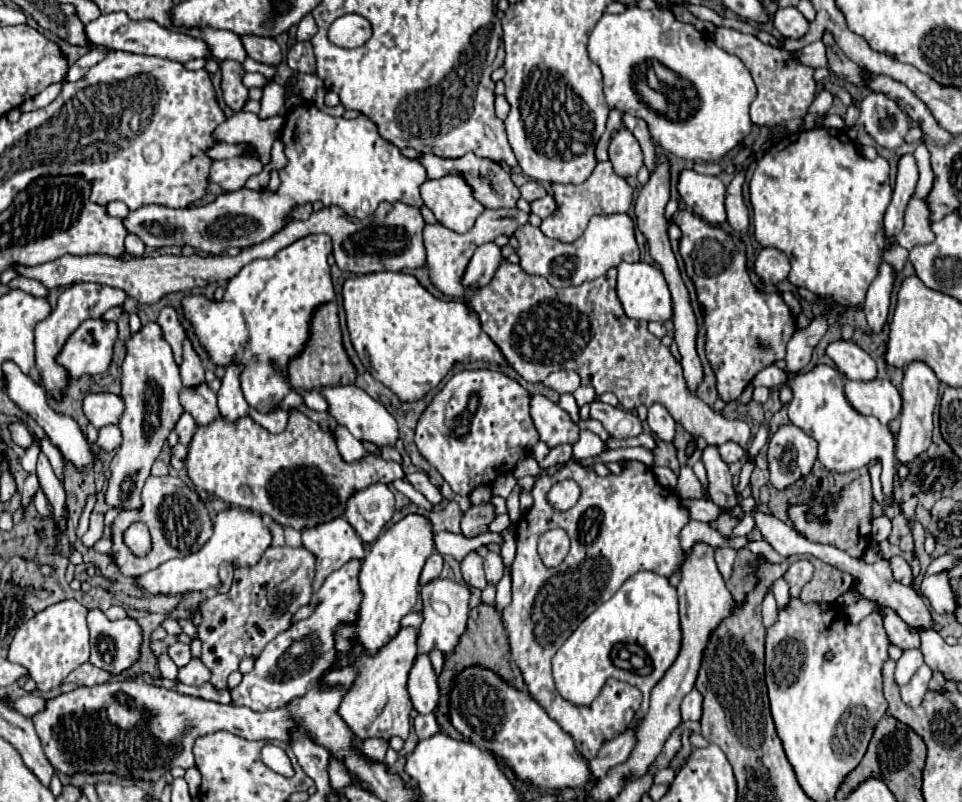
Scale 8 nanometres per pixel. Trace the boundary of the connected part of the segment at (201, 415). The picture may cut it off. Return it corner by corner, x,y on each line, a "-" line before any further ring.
200,384
196,388
182,388
180,404
184,412
188,412
198,426
214,422
220,412
216,406
216,394
208,388
208,384

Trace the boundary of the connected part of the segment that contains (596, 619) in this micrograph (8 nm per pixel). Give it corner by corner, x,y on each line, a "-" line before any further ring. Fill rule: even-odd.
638,572
630,576
622,588
604,604
600,604
560,646
552,658
556,690
568,702
580,706
590,704
602,690
608,678
618,678
636,686
642,692
642,703
628,728
634,728
638,720
649,710
650,690
660,682
666,670
674,664
682,642
682,630
678,620
678,596
676,588
668,578
654,572
-
616,644
640,644
650,656
650,674
640,674
640,668
630,662
630,658
616,658
612,648

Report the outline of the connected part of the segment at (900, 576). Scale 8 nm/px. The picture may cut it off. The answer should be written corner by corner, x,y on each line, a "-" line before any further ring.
900,556
892,558
892,560
890,560
890,564
892,564
892,570
894,570
894,578
896,578
898,582
902,582
902,584
906,584
906,586
910,586
910,582
912,582
910,564
908,564
904,558
900,558

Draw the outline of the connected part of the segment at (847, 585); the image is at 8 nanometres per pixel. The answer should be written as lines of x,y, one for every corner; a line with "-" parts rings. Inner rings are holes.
806,556
806,560
810,560
814,564
814,576
812,580
802,588
802,602
834,602
840,594
848,592
852,588
852,576
846,572
836,570
830,564
820,562
818,558
810,558

